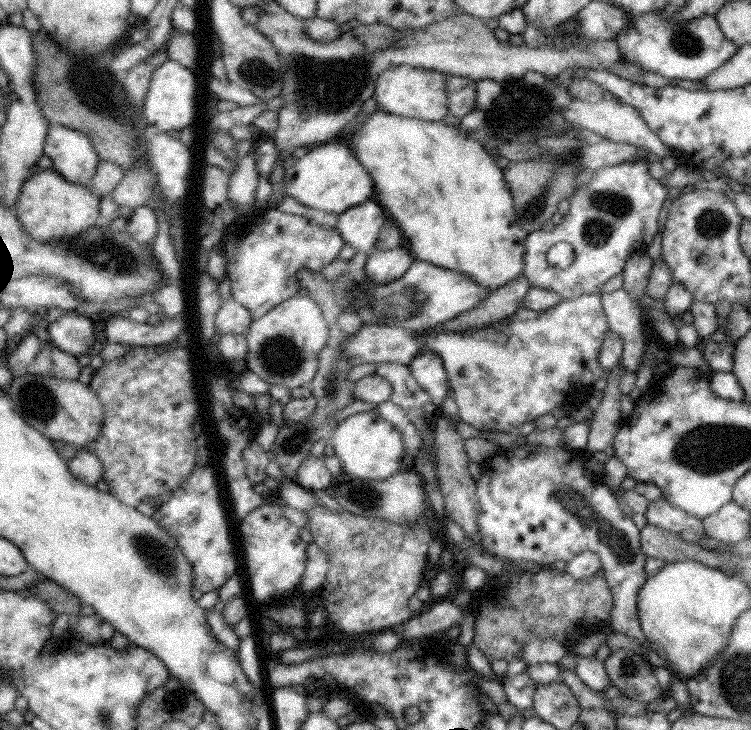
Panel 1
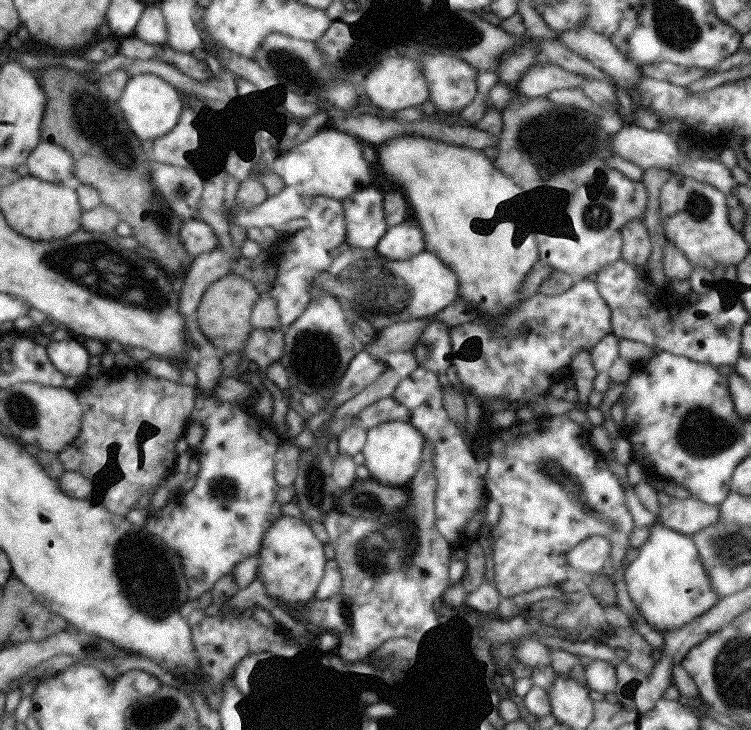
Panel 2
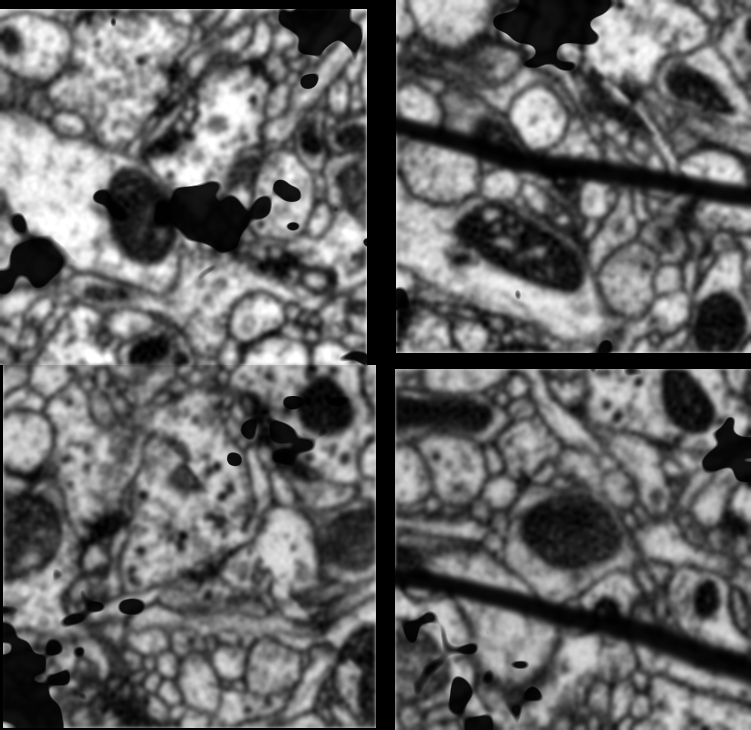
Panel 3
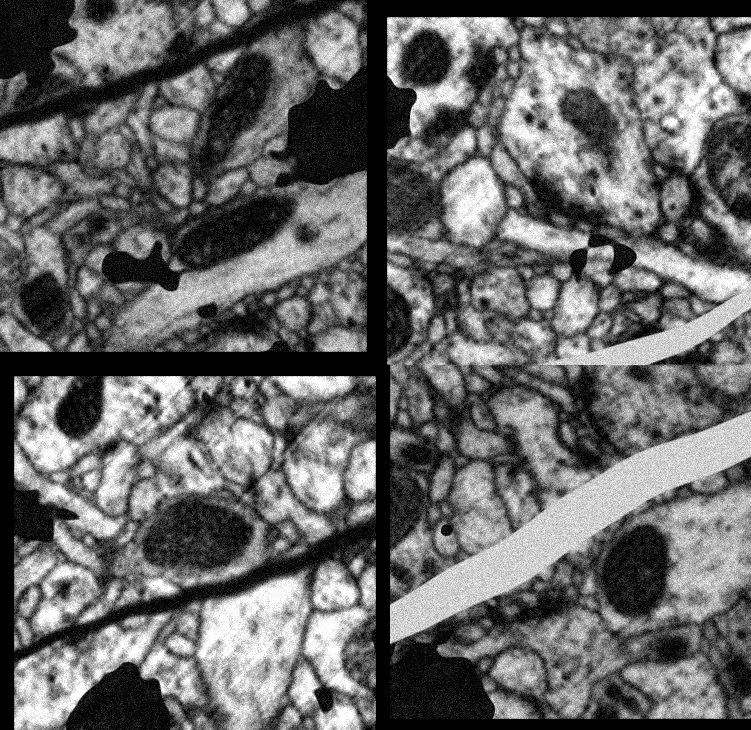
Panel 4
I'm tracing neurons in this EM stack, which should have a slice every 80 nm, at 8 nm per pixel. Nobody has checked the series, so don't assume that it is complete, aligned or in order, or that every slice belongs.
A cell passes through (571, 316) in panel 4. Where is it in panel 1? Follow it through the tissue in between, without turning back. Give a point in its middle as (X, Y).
(555, 703)

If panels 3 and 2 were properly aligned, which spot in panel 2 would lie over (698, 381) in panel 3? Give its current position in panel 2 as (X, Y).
(684, 2)

